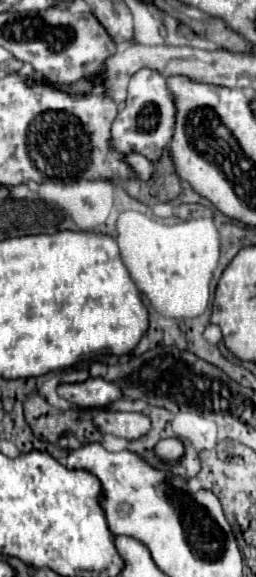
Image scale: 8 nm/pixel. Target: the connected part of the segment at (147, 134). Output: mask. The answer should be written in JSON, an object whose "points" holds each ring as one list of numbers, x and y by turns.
{"points":[[142,68,138,70,128,86,126,108,116,116,112,124,112,148,130,154,138,152,146,156,150,162,158,162,162,152,172,142,172,128,176,122,176,102,172,100,172,92,168,92,166,78,156,70]]}

